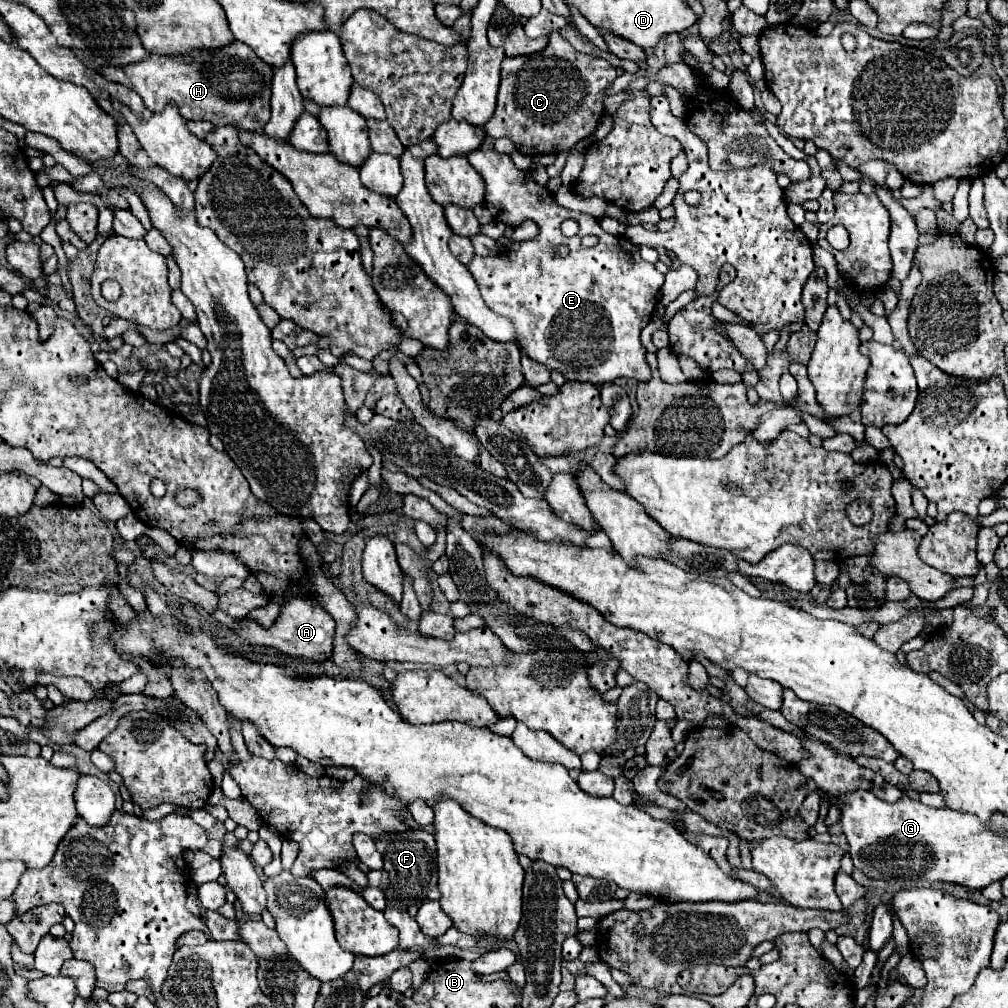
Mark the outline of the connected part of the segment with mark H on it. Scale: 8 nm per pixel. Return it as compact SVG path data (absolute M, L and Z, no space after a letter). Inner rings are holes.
M230 42L222 48L202 48L202 50L190 50L184 56L156 56L152 54L146 60L132 62L126 66L118 68L100 68L100 74L106 76L108 80L114 80L118 84L126 84L134 92L140 94L144 100L146 108L150 112L162 112L166 102L174 102L180 108L180 114L186 120L208 120L214 126L238 126L246 130L256 130L260 132L266 122L270 120L270 76L272 76L272 66L260 60L250 46L244 42Z

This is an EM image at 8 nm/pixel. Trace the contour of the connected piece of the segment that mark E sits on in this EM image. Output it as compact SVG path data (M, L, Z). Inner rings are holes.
M474 150L466 158L486 182L484 204L494 220L516 226L530 218L540 228L540 234L522 242L520 250L500 252L498 256L474 254L468 264L486 304L494 312L514 320L526 354L550 370L560 370L568 380L592 384L612 382L620 376L636 378L638 382L650 380L640 330L652 318L664 274L654 264L644 262L638 246L626 236L612 236L592 216L558 206L552 192L538 186L530 172L518 170L508 154ZM566 218L580 224L580 232L572 238L560 232L560 224ZM584 234L596 234L600 240L598 246L580 246ZM558 244L568 246L570 256L554 256Z

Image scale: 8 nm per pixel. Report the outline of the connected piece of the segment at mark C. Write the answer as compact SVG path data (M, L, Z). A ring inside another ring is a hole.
M552 32L542 52L504 58L496 110L484 132L492 138L510 138L526 156L570 150L596 130L604 114L606 88L614 80L616 70L604 58L580 54L558 32Z

